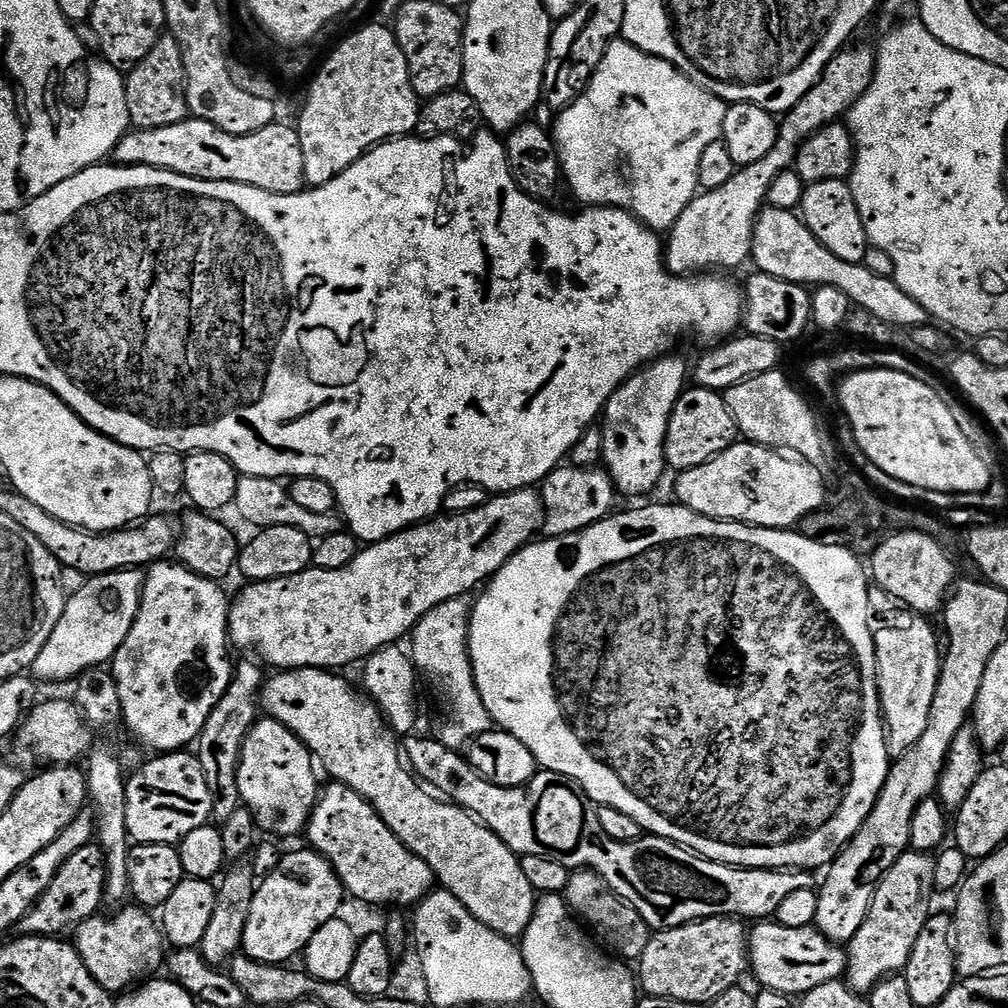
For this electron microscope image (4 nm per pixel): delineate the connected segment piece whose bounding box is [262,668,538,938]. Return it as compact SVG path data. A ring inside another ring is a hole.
M322 668L281 671L264 685L263 711L265 708L271 719L289 728L335 783L350 786L366 798L393 834L434 870L439 887L454 894L478 922L503 936L523 937L538 893L522 874L520 857L482 821L433 794L413 775L402 755L401 741L389 728L380 707L340 676Z

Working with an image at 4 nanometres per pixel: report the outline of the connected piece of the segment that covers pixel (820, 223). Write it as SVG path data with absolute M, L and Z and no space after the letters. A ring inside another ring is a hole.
M831 180L830 182L814 182L805 187L798 215L804 225L842 262L863 264L869 250L866 226L862 222L862 214L858 214L858 202L854 202L852 186L848 180Z

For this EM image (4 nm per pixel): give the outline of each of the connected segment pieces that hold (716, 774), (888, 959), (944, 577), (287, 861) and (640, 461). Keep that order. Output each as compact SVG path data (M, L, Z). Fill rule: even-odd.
M679 502L671 503L648 504L645 508L634 509L633 512L618 513L617 511L580 532L569 536L540 538L514 553L496 571L495 576L487 581L486 587L475 597L477 600L472 604L472 621L468 624L468 653L472 659L478 694L482 694L482 702L495 727L518 738L518 742L522 742L522 746L526 746L530 754L534 754L537 765L541 769L569 776L574 782L580 784L581 790L592 799L593 804L597 806L605 804L614 806L614 810L622 810L622 814L634 818L634 822L638 822L638 826L645 833L660 836L663 840L673 840L681 848L695 852L705 860L730 864L734 868L817 870L816 868L821 867L820 869L823 869L844 851L844 847L852 841L854 834L858 834L862 822L866 822L870 810L874 810L890 767L888 734L884 727L884 715L880 713L880 695L876 681L874 638L868 625L869 573L865 565L864 568L860 565L863 564L861 557L854 555L849 548L844 547L843 543L811 540L801 536L796 530L754 528L750 524L712 520L709 516L699 516L694 510L684 507Z
M909 850L902 853L894 867L881 878L866 914L866 922L862 922L862 930L858 930L846 945L846 983L852 991L861 994L873 992L887 976L903 973L914 950L914 942L918 942L918 934L922 934L922 926L926 926L930 915L928 899L936 888L935 865L936 861L929 853Z
M897 530L885 536L870 557L870 576L875 587L886 590L886 594L898 598L898 602L922 616L939 613L957 579L956 568L940 543L937 537L919 530Z
M315 850L307 851L285 851L276 869L257 883L254 902L250 902L250 918L246 921L243 955L263 964L287 965L296 955L299 957L305 951L322 926L341 915L340 907L343 906L344 900L346 901L344 884L332 868L332 863L322 853Z
M665 354L647 368L635 372L608 399L602 413L604 434L603 467L612 478L617 493L644 496L660 484L668 468L666 430L670 414L690 380L690 364L677 354Z

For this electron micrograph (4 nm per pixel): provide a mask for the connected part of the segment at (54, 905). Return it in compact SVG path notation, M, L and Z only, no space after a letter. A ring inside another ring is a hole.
M93 842L82 846L78 854L70 854L66 858L66 866L58 870L54 882L50 882L50 890L38 898L38 902L28 911L26 918L18 926L20 936L59 937L60 932L71 933L82 922L101 911L100 904L105 903L104 886L106 884L106 858L99 843Z

